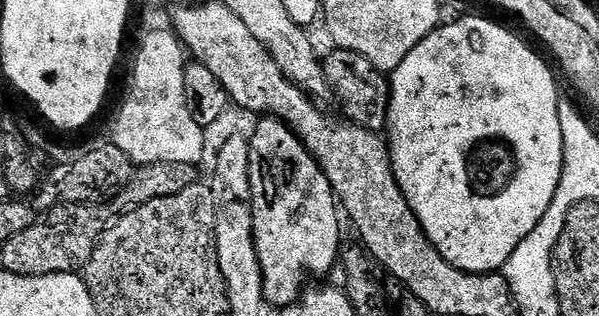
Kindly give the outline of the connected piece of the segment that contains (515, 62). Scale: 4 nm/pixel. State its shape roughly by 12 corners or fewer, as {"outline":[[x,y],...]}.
{"outline":[[447,21],[389,75],[394,175],[501,271],[566,167],[551,63]]}

